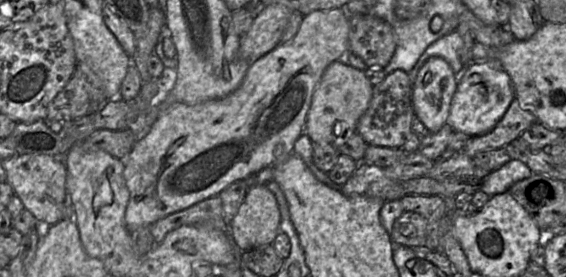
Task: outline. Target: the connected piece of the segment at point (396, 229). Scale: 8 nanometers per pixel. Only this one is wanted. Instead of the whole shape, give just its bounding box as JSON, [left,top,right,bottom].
[390,212,427,247]

